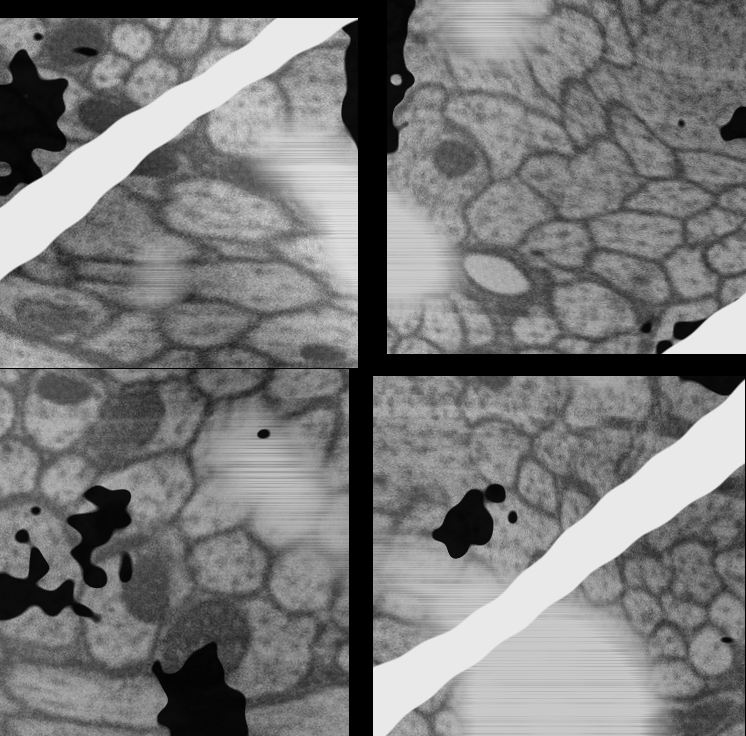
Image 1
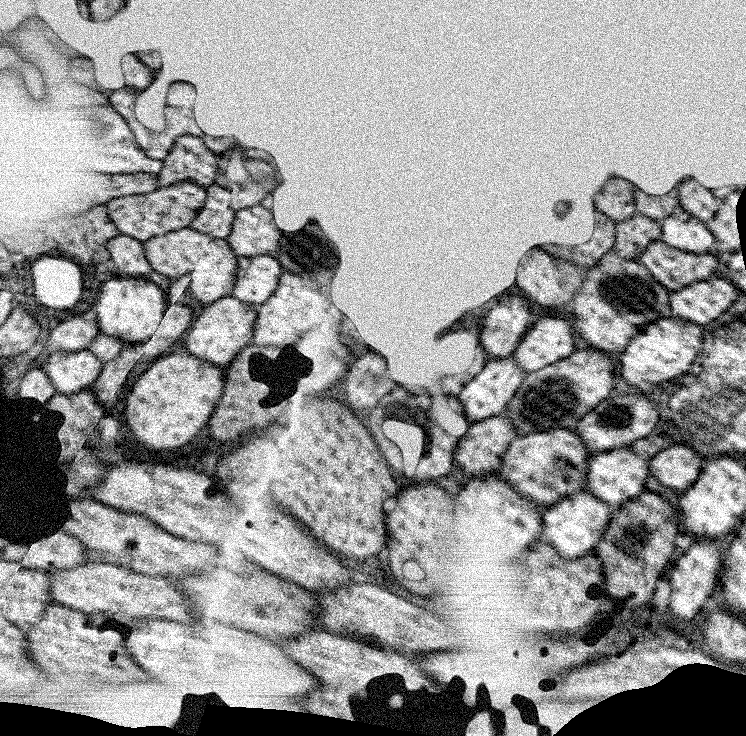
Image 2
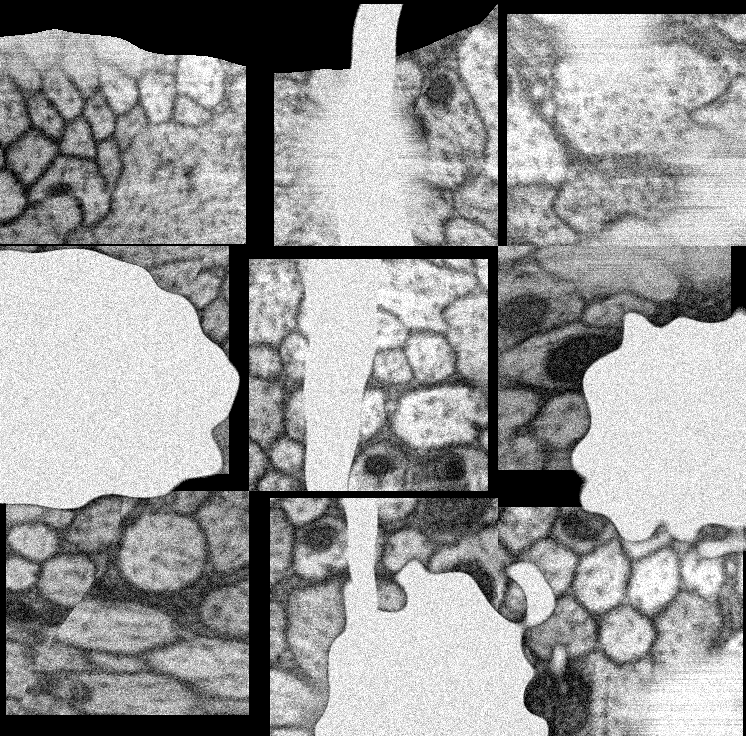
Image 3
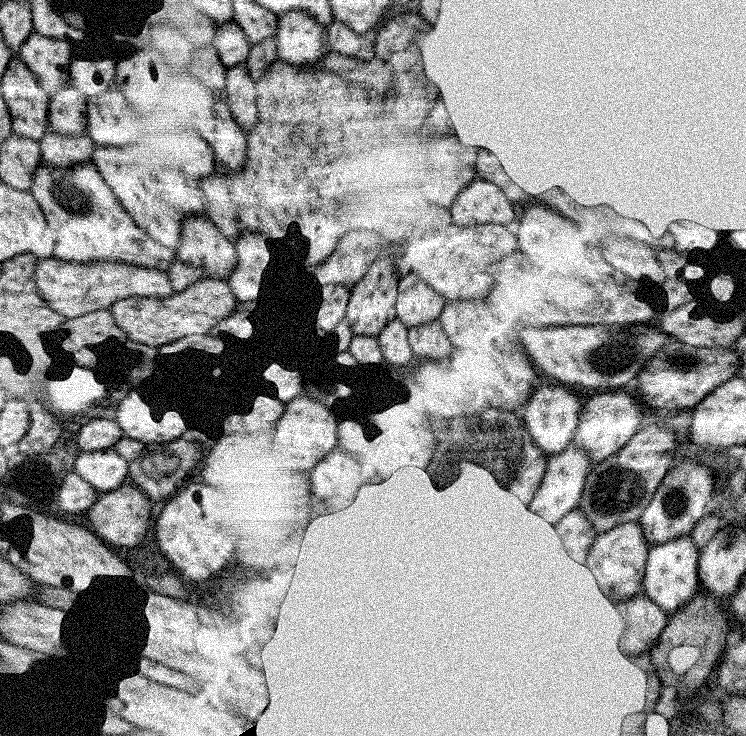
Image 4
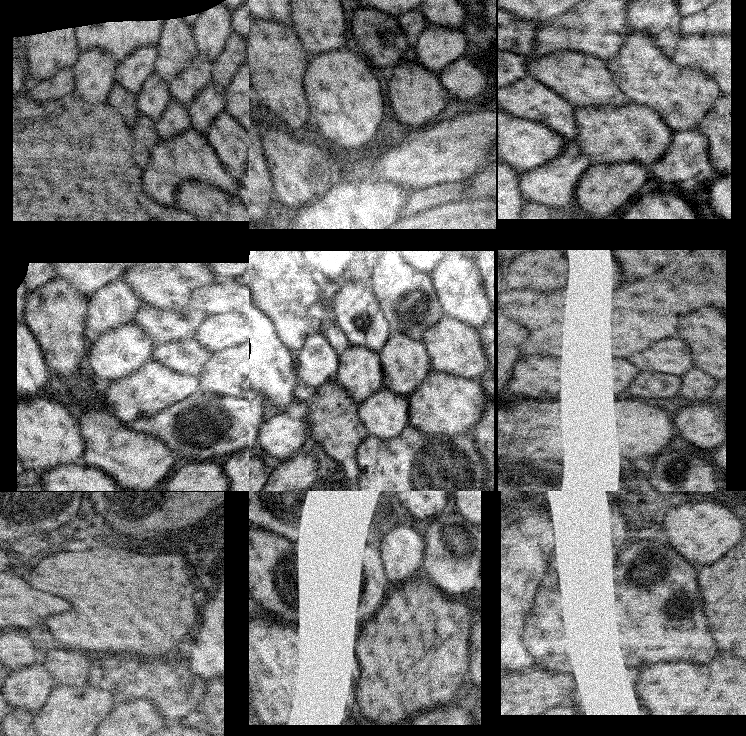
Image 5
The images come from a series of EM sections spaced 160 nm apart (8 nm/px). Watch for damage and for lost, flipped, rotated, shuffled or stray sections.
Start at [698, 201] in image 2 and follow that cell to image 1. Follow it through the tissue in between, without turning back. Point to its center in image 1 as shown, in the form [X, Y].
[723, 610]

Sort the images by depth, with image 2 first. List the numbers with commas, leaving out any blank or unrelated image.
2, 4, 5, 3, 1

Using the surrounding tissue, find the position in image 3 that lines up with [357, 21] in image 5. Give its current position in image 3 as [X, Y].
[112, 516]

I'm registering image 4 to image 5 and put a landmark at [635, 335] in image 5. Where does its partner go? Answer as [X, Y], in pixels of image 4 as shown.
[440, 260]

